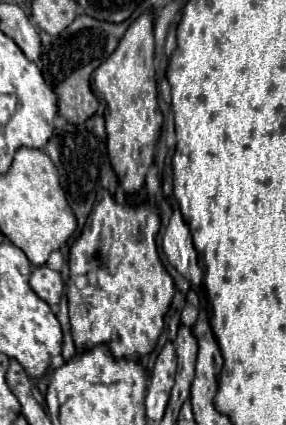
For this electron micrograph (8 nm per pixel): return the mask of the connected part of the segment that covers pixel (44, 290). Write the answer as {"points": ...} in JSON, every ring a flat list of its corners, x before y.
{"points":[[48,266,34,268,34,272,30,276,30,286,50,306,60,302,60,296,62,296,62,290,64,290,64,282,62,282,60,272,50,270]]}

